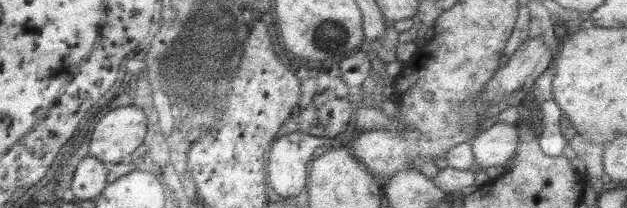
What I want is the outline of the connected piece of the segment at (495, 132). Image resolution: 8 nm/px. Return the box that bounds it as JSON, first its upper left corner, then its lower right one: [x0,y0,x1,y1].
[469,123,518,166]

